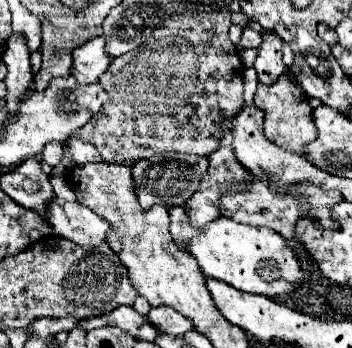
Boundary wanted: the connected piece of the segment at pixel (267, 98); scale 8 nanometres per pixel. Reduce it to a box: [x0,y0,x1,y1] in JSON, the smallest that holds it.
[254,74,316,154]

